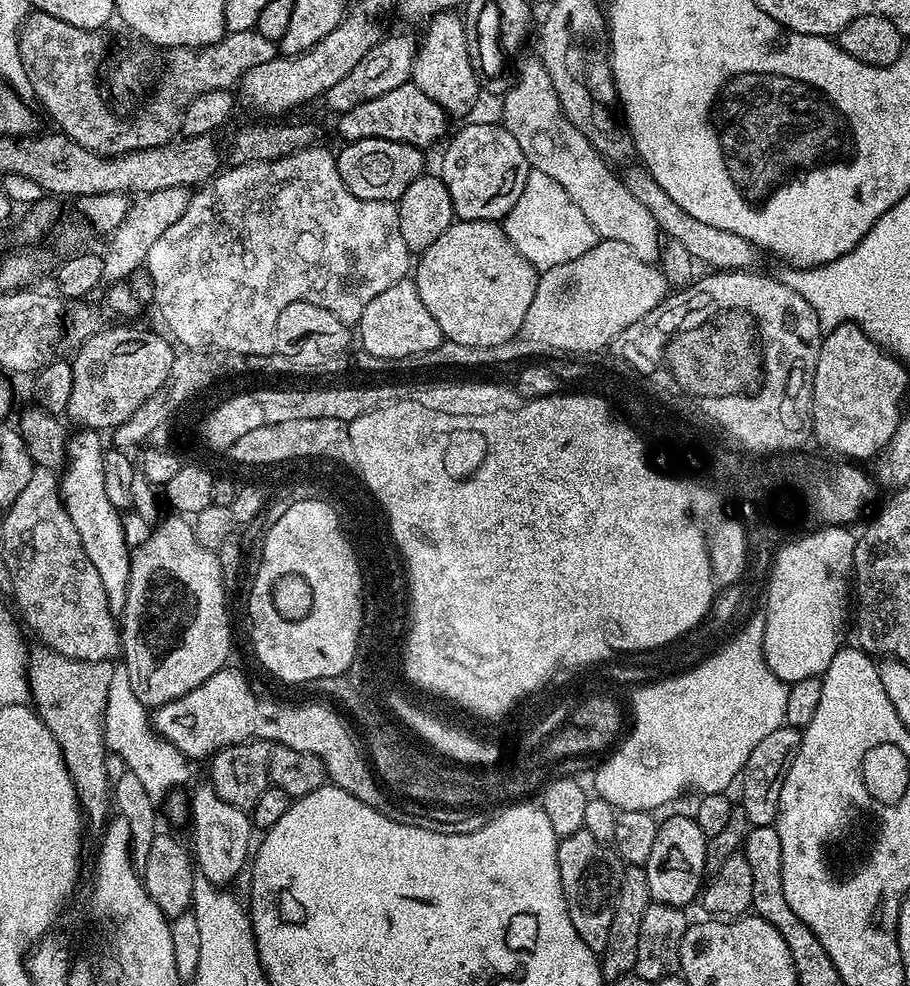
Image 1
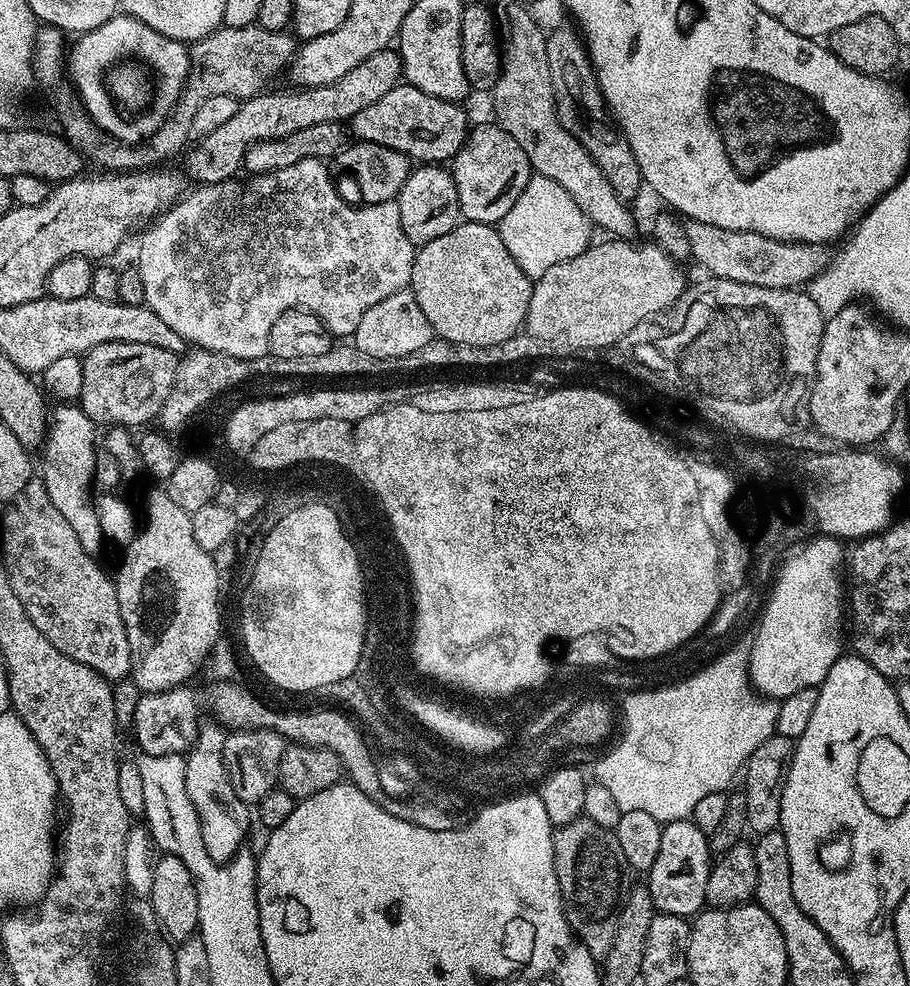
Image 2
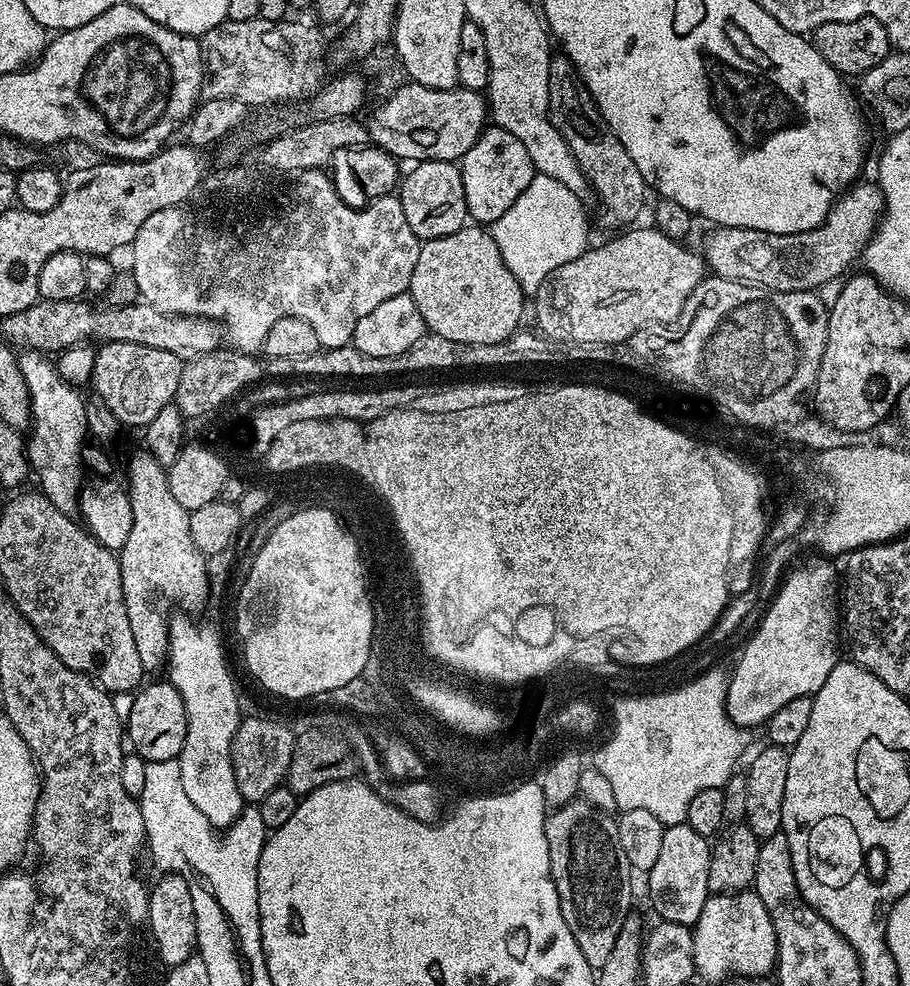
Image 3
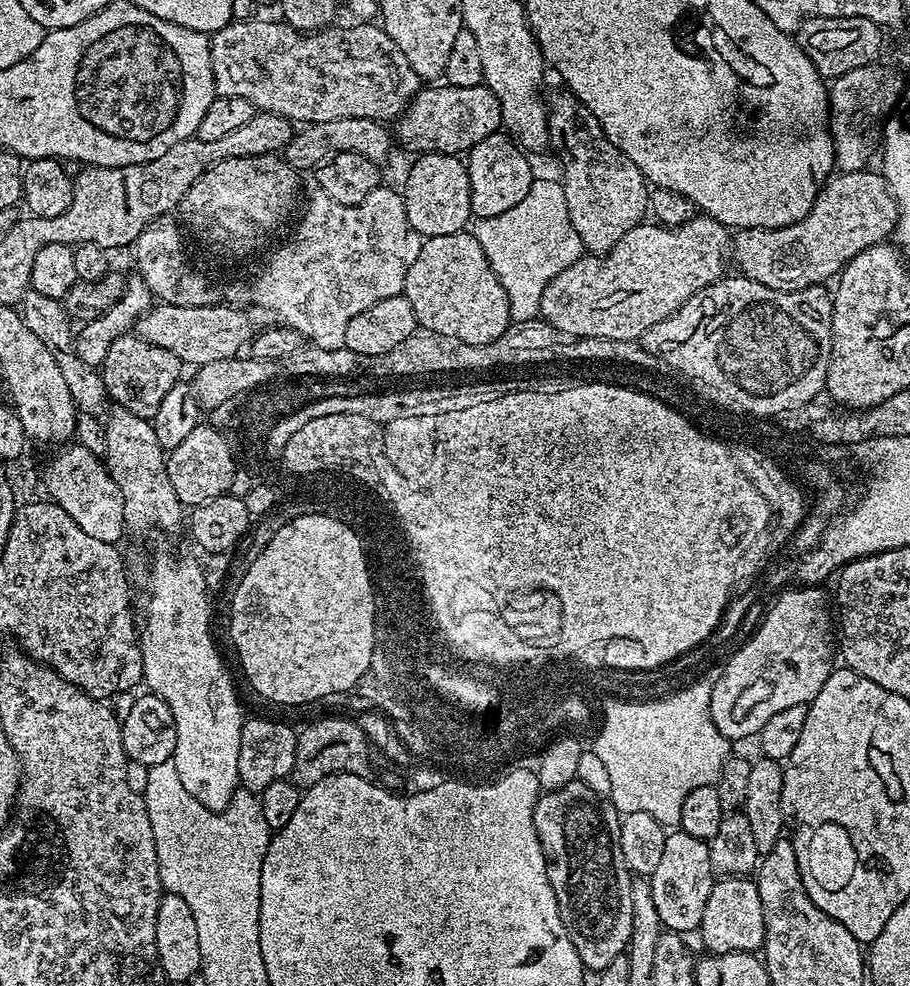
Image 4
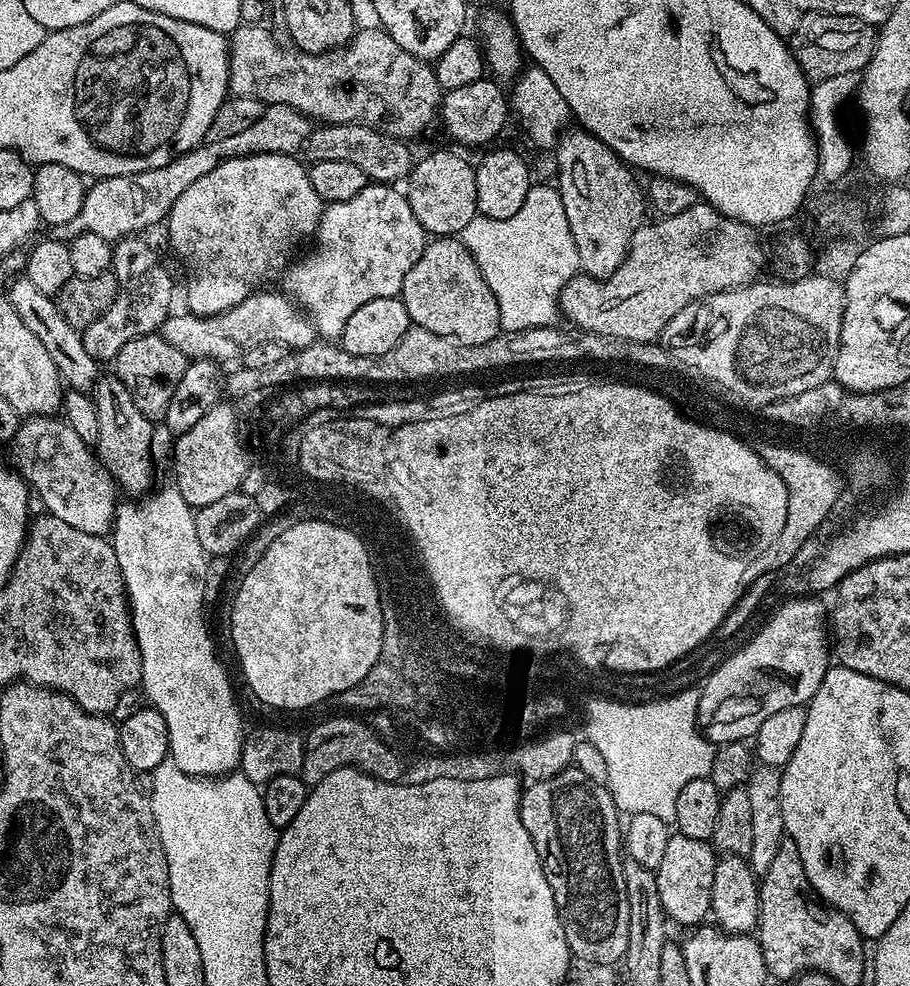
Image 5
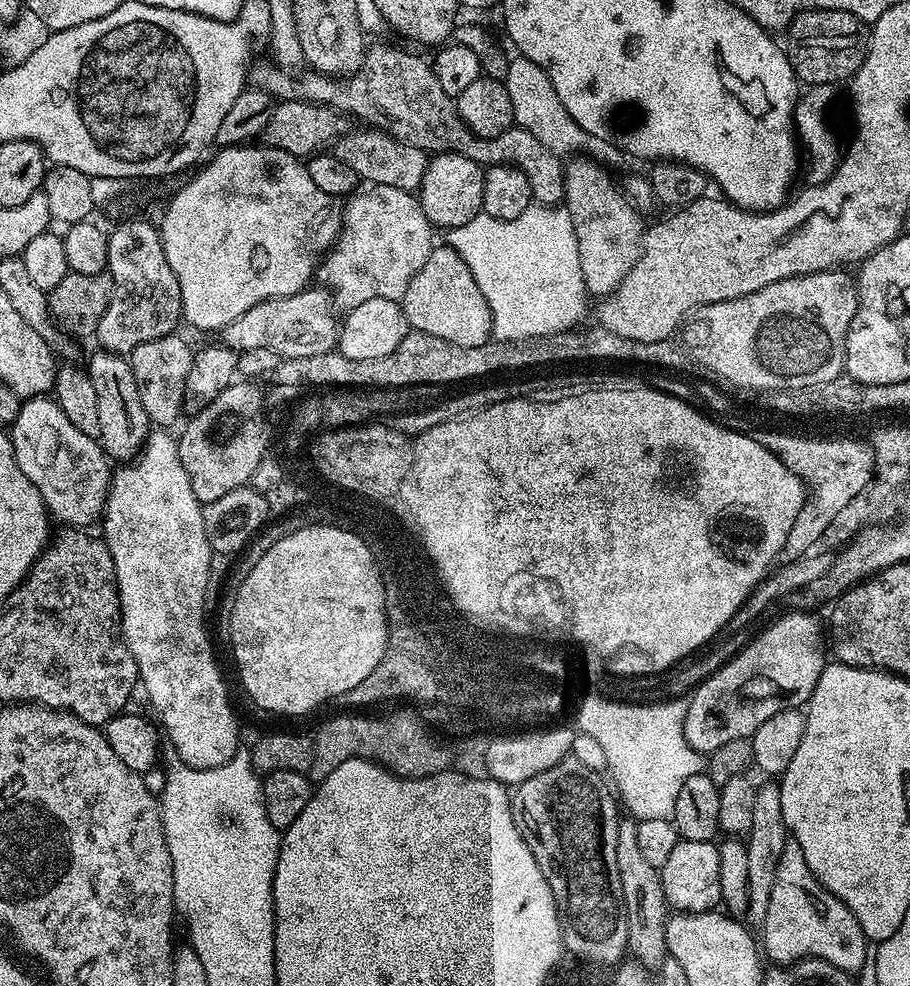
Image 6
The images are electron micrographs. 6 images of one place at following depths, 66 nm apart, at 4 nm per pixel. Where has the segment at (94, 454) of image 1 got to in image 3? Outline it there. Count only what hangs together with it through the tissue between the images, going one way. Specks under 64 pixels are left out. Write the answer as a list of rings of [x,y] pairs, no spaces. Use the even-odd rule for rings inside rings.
[[[24,350],[19,353],[18,361],[20,363],[22,374],[24,375],[24,381],[26,382],[28,401],[32,403],[32,423],[30,425],[30,433],[32,432],[32,437],[29,435],[26,440],[26,451],[28,454],[29,465],[31,465],[31,467],[34,469],[34,476],[37,476],[37,478],[40,479],[40,485],[38,485],[38,488],[42,495],[45,496],[51,504],[58,506],[58,510],[62,510],[62,514],[72,516],[78,508],[78,497],[82,487],[82,475],[80,476],[80,472],[82,473],[82,453],[86,447],[86,441],[89,439],[88,423],[86,422],[86,400],[83,400],[83,398],[80,397],[78,393],[76,393],[79,391],[77,391],[73,385],[68,384],[60,377],[57,365],[53,363],[53,361],[49,359],[45,353],[35,350]]]

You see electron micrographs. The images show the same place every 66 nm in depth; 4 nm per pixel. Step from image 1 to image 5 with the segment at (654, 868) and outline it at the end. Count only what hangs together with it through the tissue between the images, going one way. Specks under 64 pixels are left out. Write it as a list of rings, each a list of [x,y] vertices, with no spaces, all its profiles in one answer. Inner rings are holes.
[[[679,834],[670,836],[662,862],[656,868],[655,874],[658,895],[662,898],[662,910],[668,915],[673,925],[700,926],[709,919],[717,859],[717,853],[707,840],[686,838]]]

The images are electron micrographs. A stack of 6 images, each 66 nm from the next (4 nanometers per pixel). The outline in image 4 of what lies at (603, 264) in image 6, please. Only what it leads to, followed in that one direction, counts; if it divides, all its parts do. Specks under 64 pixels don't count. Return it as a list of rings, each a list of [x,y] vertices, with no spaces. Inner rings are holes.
[[[563,95],[558,97],[553,104],[551,101],[548,108],[548,138],[551,147],[553,149],[556,147],[561,152],[560,160],[564,163],[562,183],[574,230],[578,230],[578,238],[584,243],[589,253],[603,254],[614,246],[618,246],[622,234],[626,234],[626,230],[634,230],[634,226],[641,224],[649,215],[650,185],[645,180],[642,170],[638,170],[638,166],[634,166],[634,162],[630,162],[630,158],[626,158],[626,154],[622,154],[622,150],[614,146],[610,138],[606,138],[598,118],[594,118],[594,114],[586,110],[583,102],[577,96]]]

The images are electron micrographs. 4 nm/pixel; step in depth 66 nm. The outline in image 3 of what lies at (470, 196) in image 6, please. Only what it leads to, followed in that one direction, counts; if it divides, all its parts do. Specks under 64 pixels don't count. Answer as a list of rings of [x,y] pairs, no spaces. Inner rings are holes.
[[[422,160],[409,167],[406,175],[398,185],[398,198],[402,202],[402,211],[406,214],[406,222],[410,222],[410,230],[422,242],[434,238],[446,238],[446,234],[454,234],[469,223],[468,207],[466,206],[466,190],[462,190],[462,174],[459,163],[450,160]]]

